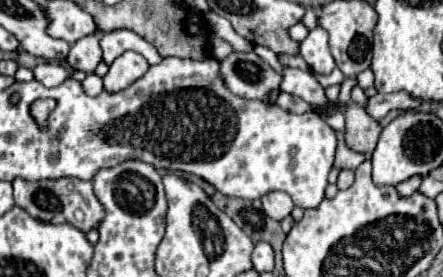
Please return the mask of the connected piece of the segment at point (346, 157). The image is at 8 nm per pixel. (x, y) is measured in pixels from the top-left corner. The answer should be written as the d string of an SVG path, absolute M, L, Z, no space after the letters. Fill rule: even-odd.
M337 133L337 137L339 137L339 147L337 147L337 157L335 157L335 167L337 169L357 169L367 159L367 155L351 151L345 145L345 139L341 133Z

